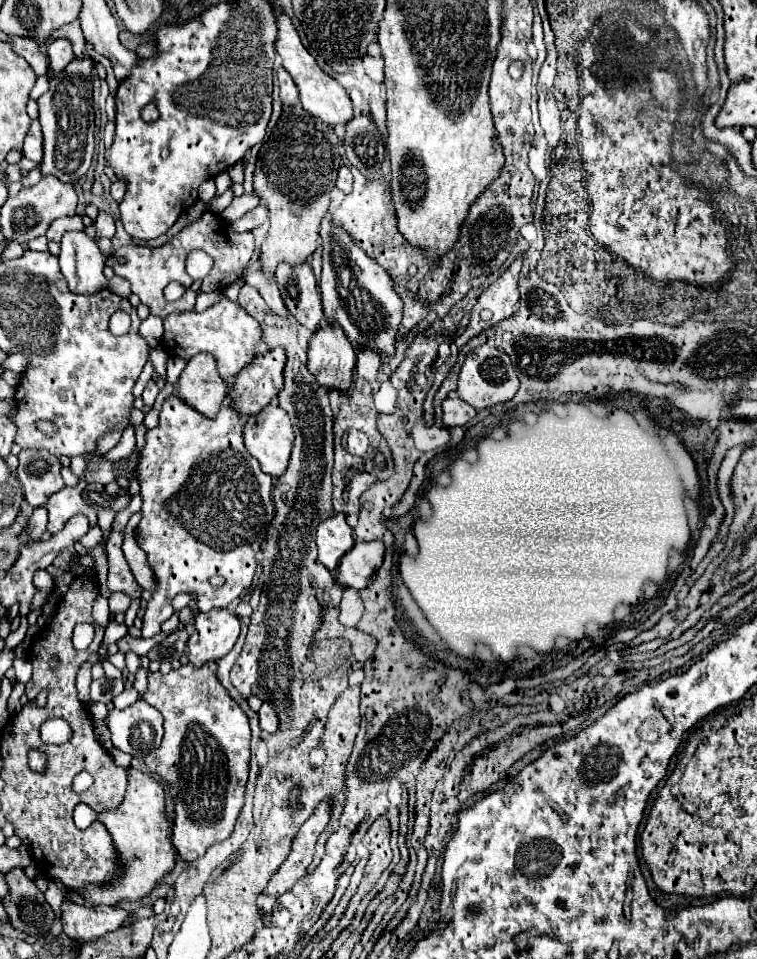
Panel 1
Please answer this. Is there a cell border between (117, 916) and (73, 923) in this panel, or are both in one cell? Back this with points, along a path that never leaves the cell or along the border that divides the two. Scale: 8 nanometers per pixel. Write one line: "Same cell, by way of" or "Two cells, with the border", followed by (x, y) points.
Same cell, by way of (71, 920)

